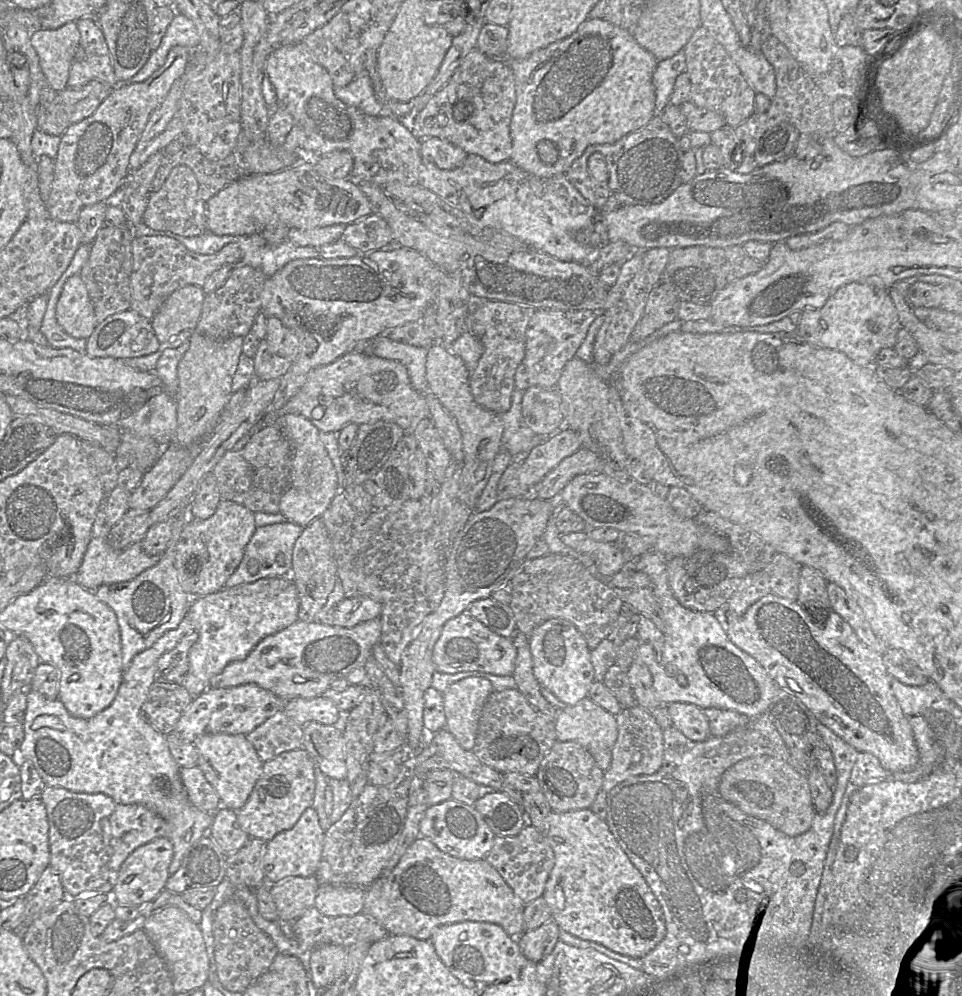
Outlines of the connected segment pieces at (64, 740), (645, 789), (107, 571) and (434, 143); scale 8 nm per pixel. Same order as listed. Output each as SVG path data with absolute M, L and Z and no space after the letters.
M185 616L177 628L167 631L148 649L137 654L123 672L113 702L92 718L74 717L59 699L48 699L38 692L27 689L27 706L22 722L24 739L17 756L19 760L32 762L46 786L61 787L76 793L103 793L118 804L139 804L152 810L166 822L167 838L173 845L170 875L179 869L191 846L202 836L208 835L215 813L201 811L190 802L181 781L180 767L169 751L166 735L157 731L143 718L141 706L147 698L152 683L156 681L158 659L175 648L183 637L193 632L194 626Z
M764 713L755 718L750 718L750 721L746 726L737 728L723 736L709 736L706 740L701 742L689 740L674 726L668 728L660 728L662 730L663 736L663 761L661 767L656 773L652 775L630 777L610 790L606 798L607 813L605 822L620 848L627 855L628 859L634 865L634 867L641 873L650 890L658 900L665 921L665 935L663 939L650 952L641 957L630 957L615 953L599 943L580 939L563 930L560 930L559 940L577 948L592 948L614 960L625 963L635 969L641 970L656 980L667 977L674 972L686 969L690 965L705 963L714 957L722 955L754 952L756 950L767 951L770 953L773 947L805 947L806 943L809 941L814 906L824 871L824 862L833 834L834 820L837 811L841 806L843 795L845 793L847 783L851 776L851 771L859 752L817 720L818 734L823 742L829 747L834 758L837 783L836 786L832 789L833 798L828 809L823 812L820 818L813 819L812 825L806 833L796 837L790 837L780 832L771 824L749 816L743 813L732 803L726 803L723 800L719 800L720 804L714 805L714 808L713 805L707 805L704 808L701 808L704 790L714 790L716 788L717 782L720 782L723 773L740 760L767 755L782 759L794 767L793 757L786 744L784 743L782 737L775 728L769 713Z
M104 501L98 508L92 526L91 539L87 545L81 565L72 578L77 584L90 592L94 592L104 584L121 583L132 580L146 569L154 566L159 556L147 555L140 543L135 543L123 550L113 549L107 542L106 536L111 527L107 525L104 513Z
M437 137L426 138L420 148L422 159L443 170L460 167L467 153L460 147Z

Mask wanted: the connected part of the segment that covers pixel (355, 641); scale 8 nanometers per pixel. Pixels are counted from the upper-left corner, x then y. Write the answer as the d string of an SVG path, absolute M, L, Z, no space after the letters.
M380 618L362 622L352 628L300 619L262 639L243 660L227 665L210 680L209 688L256 684L283 700L314 698L322 695L335 680L346 678L352 670L364 667L380 637Z

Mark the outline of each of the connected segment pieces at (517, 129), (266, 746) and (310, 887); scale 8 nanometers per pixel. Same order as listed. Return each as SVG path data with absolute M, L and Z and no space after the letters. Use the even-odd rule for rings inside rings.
M587 18L569 37L551 43L545 48L538 49L523 59L509 59L507 57L508 36L509 30L507 26L486 23L481 29L476 48L488 56L504 59L513 71L516 103L510 123L512 153L509 161L524 171L541 178L549 178L555 175L565 174L573 162L584 153L587 147L595 144L615 143L627 134L643 128L654 117L656 95L652 77L657 67L658 60L652 53L647 51L636 41L634 33L630 33L625 29L619 28L603 18Z
M278 711L251 733L247 740L255 748L260 760L265 763L281 753L303 749L303 728Z
M316 876L291 877L270 888L280 922L295 922L315 904L320 885Z

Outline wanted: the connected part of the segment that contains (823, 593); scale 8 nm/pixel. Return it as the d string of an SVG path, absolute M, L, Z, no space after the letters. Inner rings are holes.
M808 566L801 568L797 601L819 624L824 624L830 610L827 585L828 582L816 569Z

